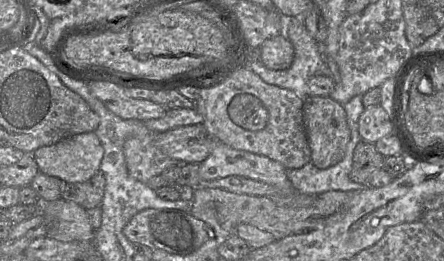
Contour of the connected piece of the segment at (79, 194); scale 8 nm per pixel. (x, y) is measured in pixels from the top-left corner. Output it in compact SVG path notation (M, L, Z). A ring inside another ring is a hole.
M98 171L86 182L66 183L61 193L61 199L77 203L86 210L91 210L101 206L105 185L104 173Z

